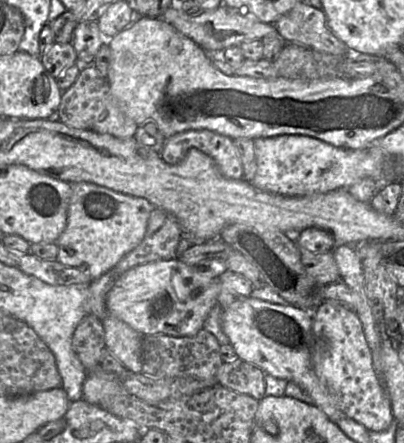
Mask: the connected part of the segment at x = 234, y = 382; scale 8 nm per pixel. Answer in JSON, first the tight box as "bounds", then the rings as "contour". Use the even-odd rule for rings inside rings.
{"bounds":[216,357,266,400],"contour":[[[238,357],[222,363],[216,375],[216,383],[257,400],[266,395],[265,372]]]}

